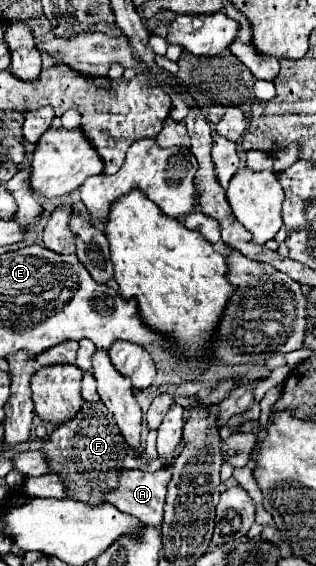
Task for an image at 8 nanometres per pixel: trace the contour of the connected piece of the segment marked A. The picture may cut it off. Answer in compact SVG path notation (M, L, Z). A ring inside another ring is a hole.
M122 469L118 475L118 487L108 491L104 495L104 501L112 503L128 515L138 517L150 527L160 527L168 481L168 469L160 469L154 473Z

